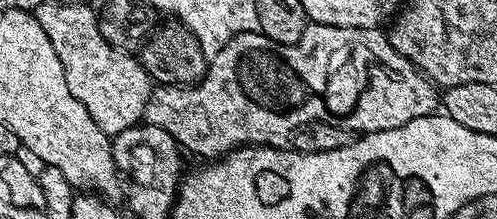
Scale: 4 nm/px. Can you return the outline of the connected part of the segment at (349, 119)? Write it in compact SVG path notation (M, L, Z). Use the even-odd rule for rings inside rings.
M308 23L305 34L295 44L278 44L264 36L262 32L246 32L237 34L217 54L210 57L207 73L198 84L190 86L159 86L152 91L149 102L143 111L143 120L148 124L165 130L179 143L180 149L196 152L203 158L223 158L235 151L236 148L248 146L266 146L268 148L282 148L291 139L297 126L305 126L305 122L329 122L329 126L341 126L352 134L366 134L368 132L384 132L394 128L403 128L422 116L430 116L440 107L441 96L436 85L432 84L419 69L414 68L391 44L391 37L379 28L346 28L345 26L325 26L324 24Z

